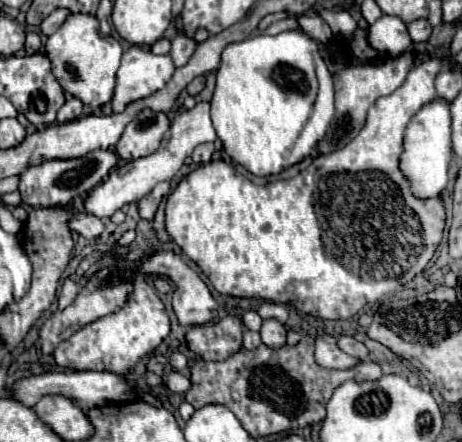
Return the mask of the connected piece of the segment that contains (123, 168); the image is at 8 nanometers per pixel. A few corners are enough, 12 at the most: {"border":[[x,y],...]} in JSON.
{"border":[[210,103],[172,121],[160,149],[116,167],[86,199],[100,219],[170,181],[214,143]]}

